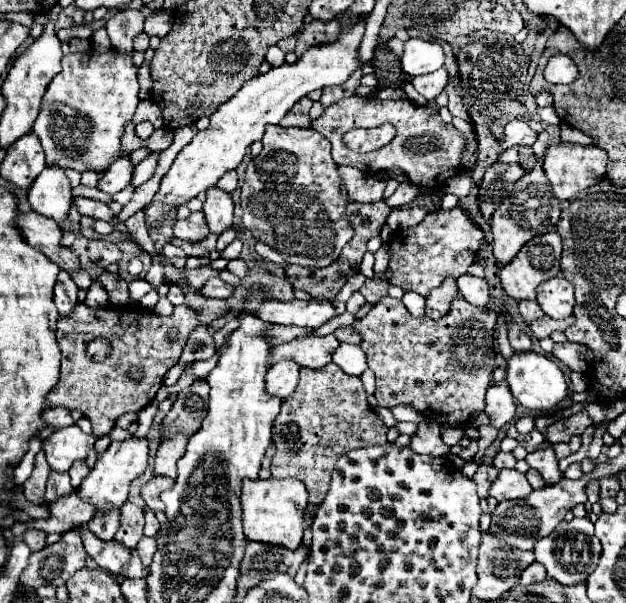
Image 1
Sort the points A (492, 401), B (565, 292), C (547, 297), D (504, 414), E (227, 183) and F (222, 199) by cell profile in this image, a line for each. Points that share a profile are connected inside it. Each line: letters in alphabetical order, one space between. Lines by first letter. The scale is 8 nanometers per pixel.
A D
B C
E
F

